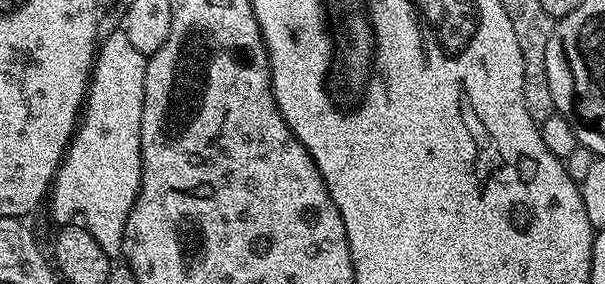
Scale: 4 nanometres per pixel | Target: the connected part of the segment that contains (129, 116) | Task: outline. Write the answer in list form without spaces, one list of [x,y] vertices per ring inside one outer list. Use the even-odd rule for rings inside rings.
[[[117,29],[111,35],[103,36],[98,50],[94,56],[94,66],[90,76],[90,82],[86,92],[86,102],[82,108],[82,118],[79,120],[72,142],[68,145],[68,150],[64,152],[64,159],[56,171],[56,178],[50,184],[50,203],[52,199],[52,219],[60,227],[81,227],[106,249],[109,257],[116,257],[121,254],[124,245],[124,230],[130,209],[140,192],[140,178],[142,177],[142,157],[140,156],[140,130],[142,129],[142,105],[144,104],[144,82],[146,81],[146,57],[137,49],[134,49],[133,42],[127,36],[124,29]]]

